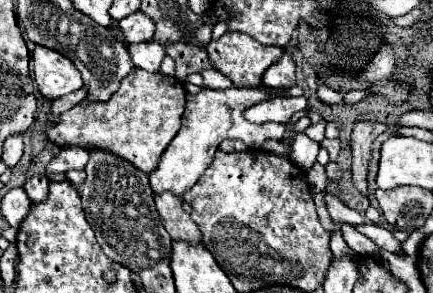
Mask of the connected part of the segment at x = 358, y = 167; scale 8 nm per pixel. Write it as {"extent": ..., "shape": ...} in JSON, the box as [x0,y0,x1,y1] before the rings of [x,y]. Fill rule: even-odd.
{"extent":[351,121,387,197],"shape":[[[357,121],[353,127],[353,135],[351,135],[353,185],[365,197],[367,197],[367,165],[371,159],[373,141],[377,135],[381,135],[386,130],[387,126],[377,121]]]}

